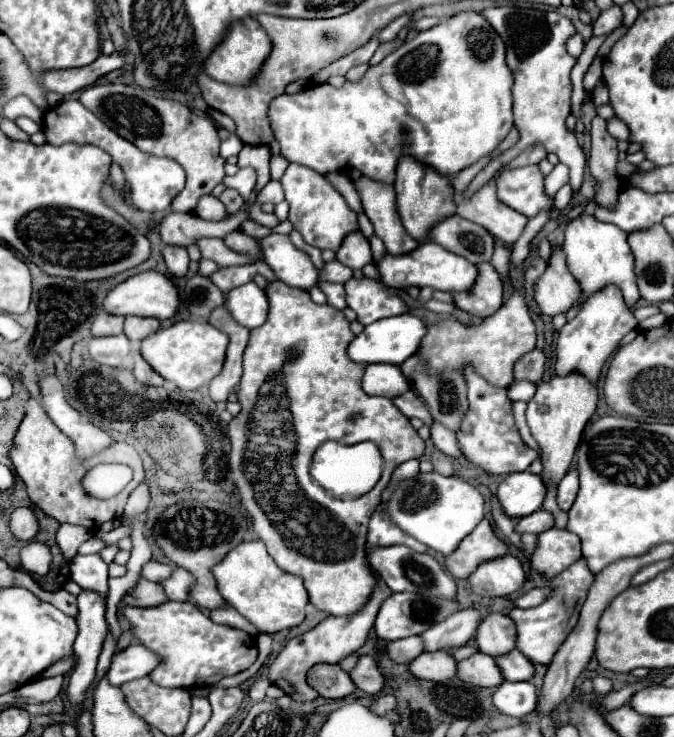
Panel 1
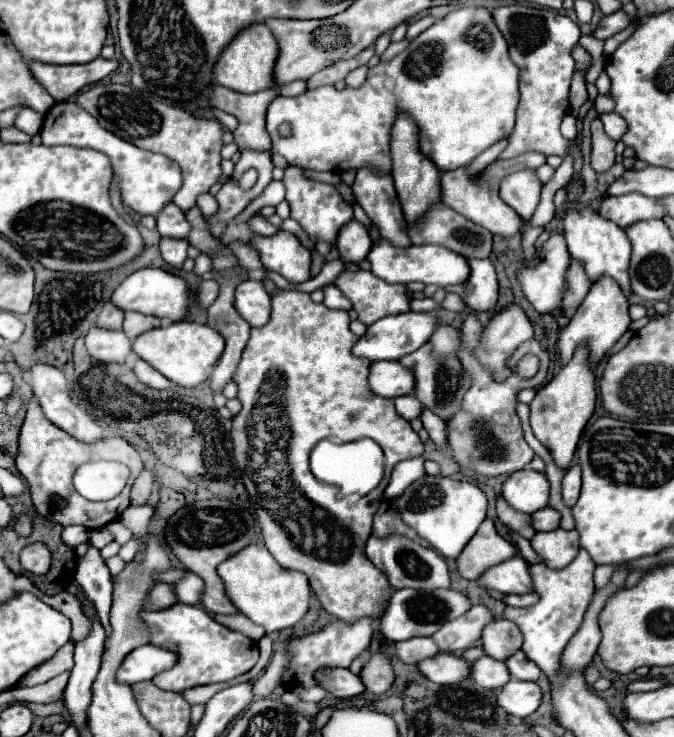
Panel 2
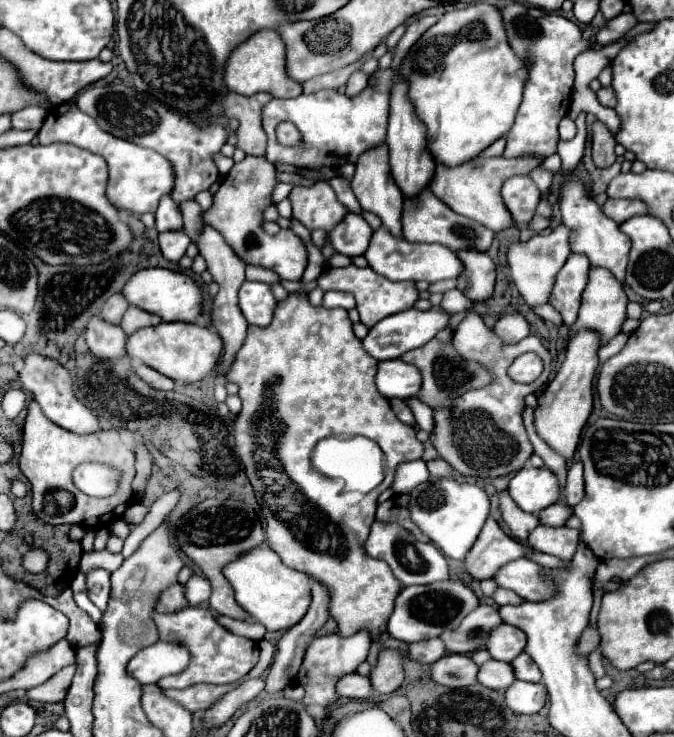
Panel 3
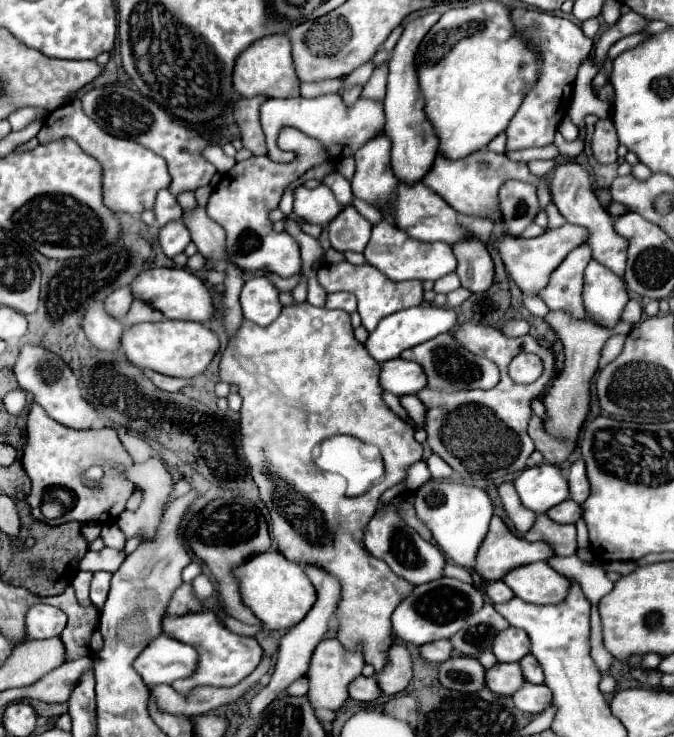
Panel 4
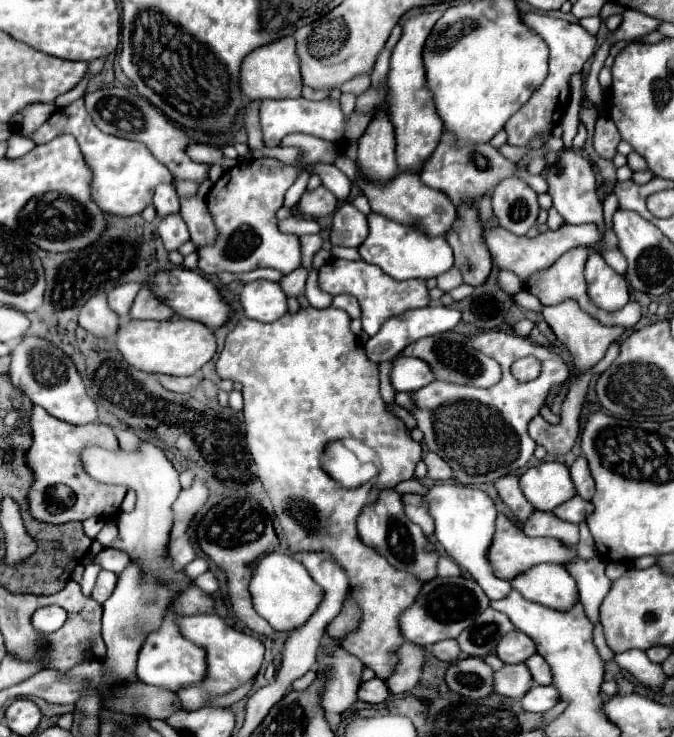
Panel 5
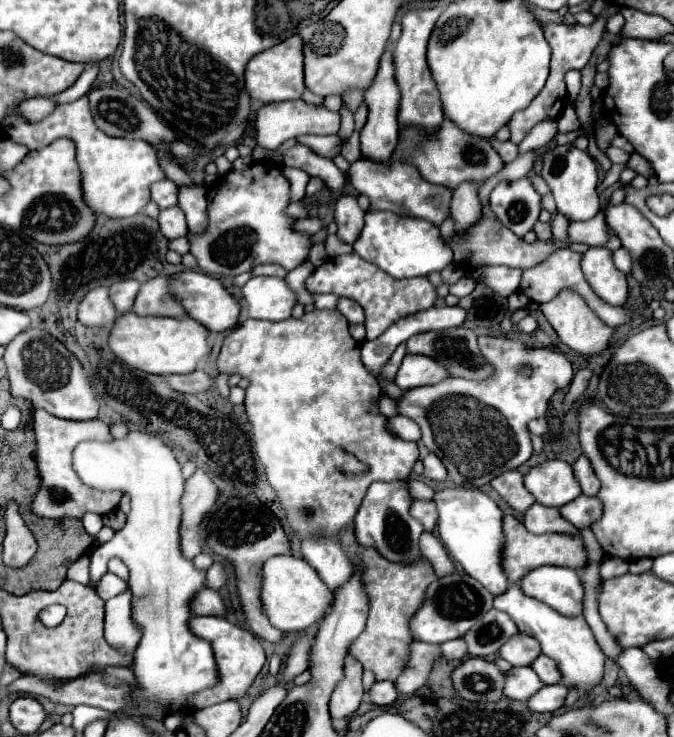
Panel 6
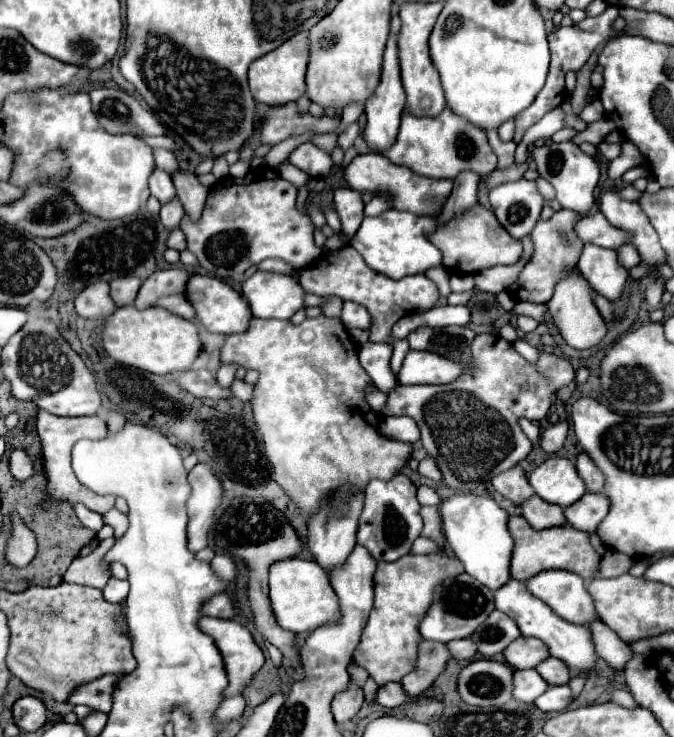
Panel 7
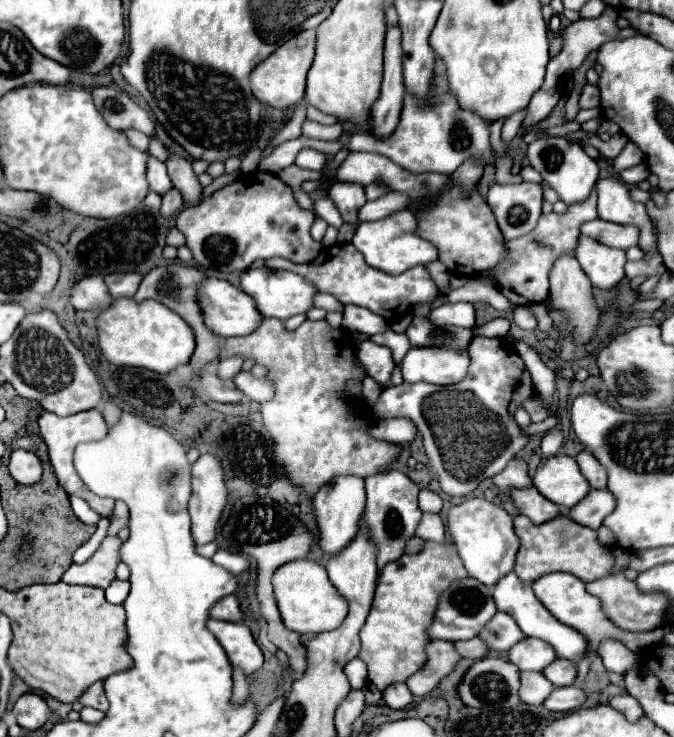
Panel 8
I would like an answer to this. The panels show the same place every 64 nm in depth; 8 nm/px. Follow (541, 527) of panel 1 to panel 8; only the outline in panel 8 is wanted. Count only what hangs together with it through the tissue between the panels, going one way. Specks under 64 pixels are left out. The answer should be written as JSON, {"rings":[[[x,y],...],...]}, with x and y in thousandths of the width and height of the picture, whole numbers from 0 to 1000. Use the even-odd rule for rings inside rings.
{"rings":[[[875,665],[855,687],[843,692],[843,700],[852,708],[861,708],[861,714],[887,719],[893,714],[893,706],[911,692],[914,681],[902,665]]]}

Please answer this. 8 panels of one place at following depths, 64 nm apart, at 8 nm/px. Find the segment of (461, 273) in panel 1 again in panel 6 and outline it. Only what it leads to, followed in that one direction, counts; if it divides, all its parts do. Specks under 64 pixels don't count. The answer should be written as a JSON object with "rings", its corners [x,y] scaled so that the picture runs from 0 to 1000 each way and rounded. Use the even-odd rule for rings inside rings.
{"rings":[[[558,285],[543,288],[543,304],[534,323],[525,328],[525,342],[591,380],[656,369],[671,358],[668,334],[638,301],[623,301],[620,296],[588,296],[588,290]]]}

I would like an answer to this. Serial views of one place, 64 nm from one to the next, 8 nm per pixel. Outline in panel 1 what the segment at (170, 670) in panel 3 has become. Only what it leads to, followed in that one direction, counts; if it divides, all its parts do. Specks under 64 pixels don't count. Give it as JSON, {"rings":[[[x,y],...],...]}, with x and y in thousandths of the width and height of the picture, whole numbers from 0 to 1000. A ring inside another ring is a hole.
{"rings":[[[193,874],[190,879],[169,885],[166,896],[163,896],[163,906],[160,906],[160,925],[166,931],[178,931],[190,923],[208,920],[208,917],[220,917],[231,901],[237,898],[237,893],[231,887],[223,887],[223,882],[217,882],[208,874]]]}

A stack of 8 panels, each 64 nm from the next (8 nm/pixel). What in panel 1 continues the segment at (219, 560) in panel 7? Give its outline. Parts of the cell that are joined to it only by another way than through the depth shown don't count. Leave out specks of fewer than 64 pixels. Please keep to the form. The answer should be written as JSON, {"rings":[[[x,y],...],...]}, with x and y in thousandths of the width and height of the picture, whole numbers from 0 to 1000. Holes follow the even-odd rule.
{"rings":[[[258,771],[252,784],[240,787],[237,795],[249,806],[249,814],[273,817],[279,814],[279,795],[285,795],[285,782],[273,771]]]}

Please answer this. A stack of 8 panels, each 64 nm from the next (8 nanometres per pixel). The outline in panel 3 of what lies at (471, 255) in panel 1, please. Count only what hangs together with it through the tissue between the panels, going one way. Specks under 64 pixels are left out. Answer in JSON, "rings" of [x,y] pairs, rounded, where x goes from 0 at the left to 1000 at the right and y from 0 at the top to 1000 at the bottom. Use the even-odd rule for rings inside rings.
{"rings":[[[638,258],[626,261],[620,271],[599,271],[599,290],[596,290],[596,315],[605,328],[635,328],[635,331],[656,331],[665,334],[668,339],[706,339],[706,342],[721,342],[730,331],[733,315],[712,307],[709,301],[700,301],[691,293],[677,290],[659,274],[653,274]]]}

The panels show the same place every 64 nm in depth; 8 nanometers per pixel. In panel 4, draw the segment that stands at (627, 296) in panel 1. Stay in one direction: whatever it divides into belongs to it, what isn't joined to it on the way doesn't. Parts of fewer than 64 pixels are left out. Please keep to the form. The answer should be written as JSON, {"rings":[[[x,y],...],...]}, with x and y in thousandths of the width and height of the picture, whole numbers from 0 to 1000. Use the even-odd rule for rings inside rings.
{"rings":[[[840,220],[840,223],[825,225],[819,247],[816,247],[816,258],[819,258],[819,274],[825,277],[828,288],[840,296],[840,301],[864,307],[864,309],[872,312],[872,323],[864,331],[875,334],[878,350],[884,355],[896,358],[899,364],[905,364],[911,372],[917,372],[923,377],[926,374],[926,364],[929,364],[932,326],[926,326],[926,320],[920,320],[911,312],[908,293],[890,280],[887,269],[881,266],[878,247],[875,247],[875,239],[872,239],[869,228],[861,225],[858,220]]]}

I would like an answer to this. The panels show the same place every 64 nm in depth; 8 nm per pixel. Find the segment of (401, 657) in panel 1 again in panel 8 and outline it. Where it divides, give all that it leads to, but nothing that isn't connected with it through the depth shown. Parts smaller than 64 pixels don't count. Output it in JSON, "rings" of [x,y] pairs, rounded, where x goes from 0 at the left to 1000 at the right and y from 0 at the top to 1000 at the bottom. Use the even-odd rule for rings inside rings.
{"rings":[[[712,866],[680,868],[680,871],[674,871],[674,879],[685,893],[700,893],[700,896],[712,896],[724,887],[724,882],[721,882],[718,871],[712,871]]]}

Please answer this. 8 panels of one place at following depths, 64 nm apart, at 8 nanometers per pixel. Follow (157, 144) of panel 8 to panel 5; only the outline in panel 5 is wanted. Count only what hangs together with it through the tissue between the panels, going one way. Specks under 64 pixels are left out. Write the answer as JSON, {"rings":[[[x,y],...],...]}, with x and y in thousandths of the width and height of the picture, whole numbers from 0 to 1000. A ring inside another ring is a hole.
{"rings":[[[264,244],[260,247],[261,250],[261,261],[264,261],[264,266],[270,266],[270,269],[279,269],[279,266],[288,266],[292,262],[295,251],[283,246],[270,246]]]}

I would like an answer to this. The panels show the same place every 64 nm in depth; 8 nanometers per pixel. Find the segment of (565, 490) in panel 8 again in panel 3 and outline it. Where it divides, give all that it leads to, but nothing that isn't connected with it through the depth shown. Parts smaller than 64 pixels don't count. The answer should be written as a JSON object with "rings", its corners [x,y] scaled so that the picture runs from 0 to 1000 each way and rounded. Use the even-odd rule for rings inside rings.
{"rings":[[[774,635],[754,657],[757,676],[777,695],[801,695],[828,678],[828,654],[813,635]]]}

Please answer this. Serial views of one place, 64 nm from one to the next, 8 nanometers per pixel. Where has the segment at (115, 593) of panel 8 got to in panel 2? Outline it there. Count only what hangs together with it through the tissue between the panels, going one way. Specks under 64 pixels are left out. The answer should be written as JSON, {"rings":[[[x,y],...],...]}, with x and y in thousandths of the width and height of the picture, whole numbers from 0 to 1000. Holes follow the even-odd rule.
{"rings":[[[134,744],[128,754],[116,760],[110,787],[125,798],[125,806],[142,817],[142,828],[148,836],[148,844],[154,849],[157,864],[166,860],[160,833],[163,833],[163,820],[166,820],[166,790],[163,790],[163,776],[148,754],[148,746]]]}

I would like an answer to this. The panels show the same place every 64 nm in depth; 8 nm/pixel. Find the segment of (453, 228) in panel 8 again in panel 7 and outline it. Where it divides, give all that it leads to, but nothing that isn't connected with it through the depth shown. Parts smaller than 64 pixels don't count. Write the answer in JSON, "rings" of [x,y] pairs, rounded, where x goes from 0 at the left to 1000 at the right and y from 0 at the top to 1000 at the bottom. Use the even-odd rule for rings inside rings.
{"rings":[[[709,280],[700,285],[700,290],[688,290],[688,296],[677,296],[677,301],[650,309],[638,326],[656,339],[659,361],[688,372],[700,372],[736,358],[763,358],[774,350],[774,328],[760,323],[754,312],[748,312],[748,307],[736,299],[736,293],[718,280]]]}

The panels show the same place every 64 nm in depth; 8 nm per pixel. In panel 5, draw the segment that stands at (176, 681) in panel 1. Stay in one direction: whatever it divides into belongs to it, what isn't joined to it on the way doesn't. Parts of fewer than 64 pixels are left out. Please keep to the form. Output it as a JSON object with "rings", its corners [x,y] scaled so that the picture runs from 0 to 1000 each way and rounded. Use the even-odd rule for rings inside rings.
{"rings":[[[291,833],[291,836],[279,836],[279,839],[261,839],[261,849],[267,852],[267,860],[273,866],[279,866],[282,871],[288,871],[291,877],[306,882],[303,925],[273,931],[261,939],[273,963],[294,963],[306,944],[341,939],[341,936],[353,934],[356,928],[362,928],[368,920],[383,915],[389,896],[392,896],[392,874],[383,866],[344,852],[338,844],[332,844],[320,833]]]}

